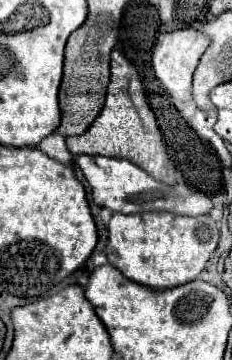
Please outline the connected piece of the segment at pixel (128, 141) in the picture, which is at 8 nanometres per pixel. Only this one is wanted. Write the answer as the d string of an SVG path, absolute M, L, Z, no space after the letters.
M112 51L112 63L110 63L110 85L106 103L100 111L100 115L94 119L88 131L84 131L78 137L66 137L68 151L72 155L108 155L108 157L122 157L132 161L134 165L142 167L146 173L150 173L154 179L166 185L176 183L176 169L166 153L162 133L156 125L156 117L146 101L144 87L140 81L140 75L136 67L120 53Z

